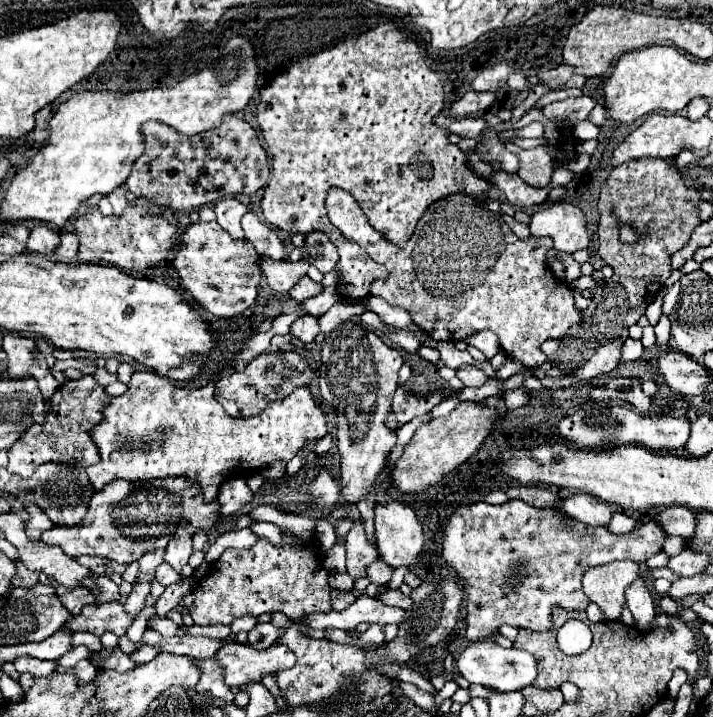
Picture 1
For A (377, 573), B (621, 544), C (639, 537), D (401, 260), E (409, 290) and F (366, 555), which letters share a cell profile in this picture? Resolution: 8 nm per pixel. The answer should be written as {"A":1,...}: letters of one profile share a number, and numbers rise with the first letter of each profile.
{"A":1,"B":2,"C":2,"D":3,"E":3,"F":4}

